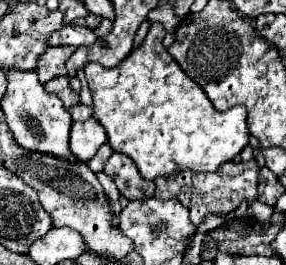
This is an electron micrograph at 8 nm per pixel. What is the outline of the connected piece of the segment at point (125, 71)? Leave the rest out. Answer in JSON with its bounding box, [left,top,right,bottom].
[86,22,250,180]

